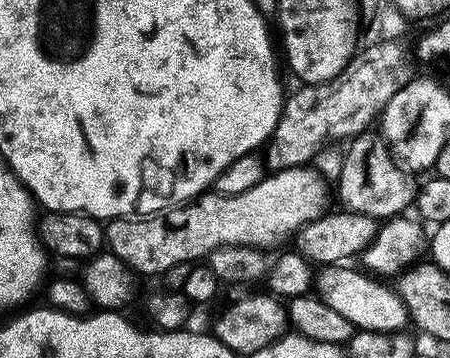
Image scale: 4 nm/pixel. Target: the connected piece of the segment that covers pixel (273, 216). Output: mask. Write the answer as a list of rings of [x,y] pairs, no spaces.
[[[301,165],[286,171],[265,174],[263,181],[254,185],[254,189],[246,189],[246,193],[205,193],[183,205],[173,205],[167,211],[107,220],[107,250],[145,277],[172,271],[175,267],[183,268],[221,249],[269,249],[268,247],[276,247],[279,243],[286,242],[288,238],[289,242],[303,227],[311,225],[325,214],[324,206],[327,205],[328,199],[324,196],[324,179],[314,168],[312,165]]]

